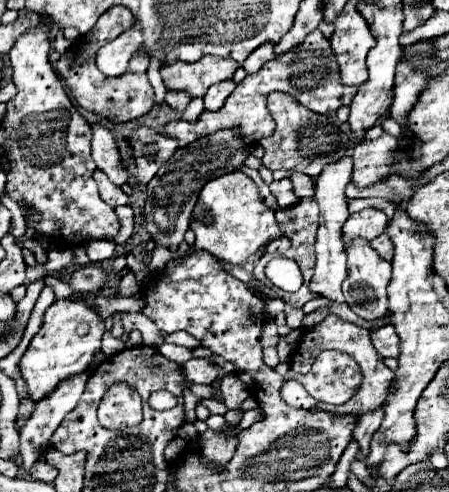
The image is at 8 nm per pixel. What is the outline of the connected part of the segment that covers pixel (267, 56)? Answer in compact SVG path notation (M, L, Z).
M267 41L267 43L259 45L259 47L243 61L243 69L245 69L247 73L255 73L255 71L259 71L259 67L261 67L263 63L267 63L267 61L271 61L271 59L275 59L275 45L273 45L271 41Z

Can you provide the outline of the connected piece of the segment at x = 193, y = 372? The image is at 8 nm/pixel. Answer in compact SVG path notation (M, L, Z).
M192 358L183 365L185 383L211 384L219 377L219 368L208 358Z

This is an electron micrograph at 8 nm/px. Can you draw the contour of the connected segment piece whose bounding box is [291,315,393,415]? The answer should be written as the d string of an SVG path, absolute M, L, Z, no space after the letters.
M327 315L319 325L311 327L311 329L305 329L301 339L297 341L295 349L293 349L293 355L291 355L291 369L295 372L308 373L311 370L313 361L315 361L319 353L327 351L327 349L333 349L333 351L343 351L343 353L349 353L359 369L361 369L361 385L359 389L355 391L355 395L335 407L335 413L353 413L353 415L363 415L367 411L373 411L377 409L383 401L385 401L385 395L387 395L387 389L389 389L389 383L393 379L393 371L383 363L383 359L379 357L379 353L375 351L375 347L371 345L371 331L369 329L363 329L355 323L349 323L349 321L341 321L339 317L335 315Z

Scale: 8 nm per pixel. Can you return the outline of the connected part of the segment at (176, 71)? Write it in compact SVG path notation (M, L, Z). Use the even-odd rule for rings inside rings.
M211 55L201 57L195 63L171 63L169 67L161 67L161 77L167 89L185 89L191 97L203 97L207 87L219 83L223 79L231 79L239 63L231 63L231 59L215 59Z

